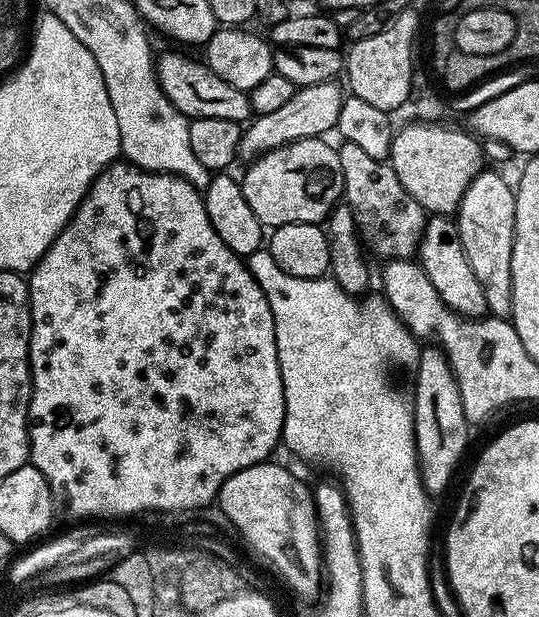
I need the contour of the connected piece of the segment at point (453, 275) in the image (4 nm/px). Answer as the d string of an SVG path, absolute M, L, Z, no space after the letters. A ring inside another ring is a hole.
M429 215L424 221L424 232L420 235L418 263L424 269L426 278L438 290L442 302L452 312L465 316L468 320L483 320L489 315L486 298L482 294L482 286L478 278L474 278L474 270L470 270L466 254L462 250L462 238L451 215Z

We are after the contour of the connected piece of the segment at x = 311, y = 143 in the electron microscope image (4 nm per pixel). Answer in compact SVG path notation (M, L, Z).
M306 138L298 142L290 142L281 148L262 154L257 160L251 161L242 175L240 185L246 194L246 202L250 202L250 210L258 214L260 223L265 229L273 230L286 223L314 223L323 225L324 219L332 212L332 207L341 203L344 194L342 178L342 162L340 153L335 147L328 145L324 138Z

